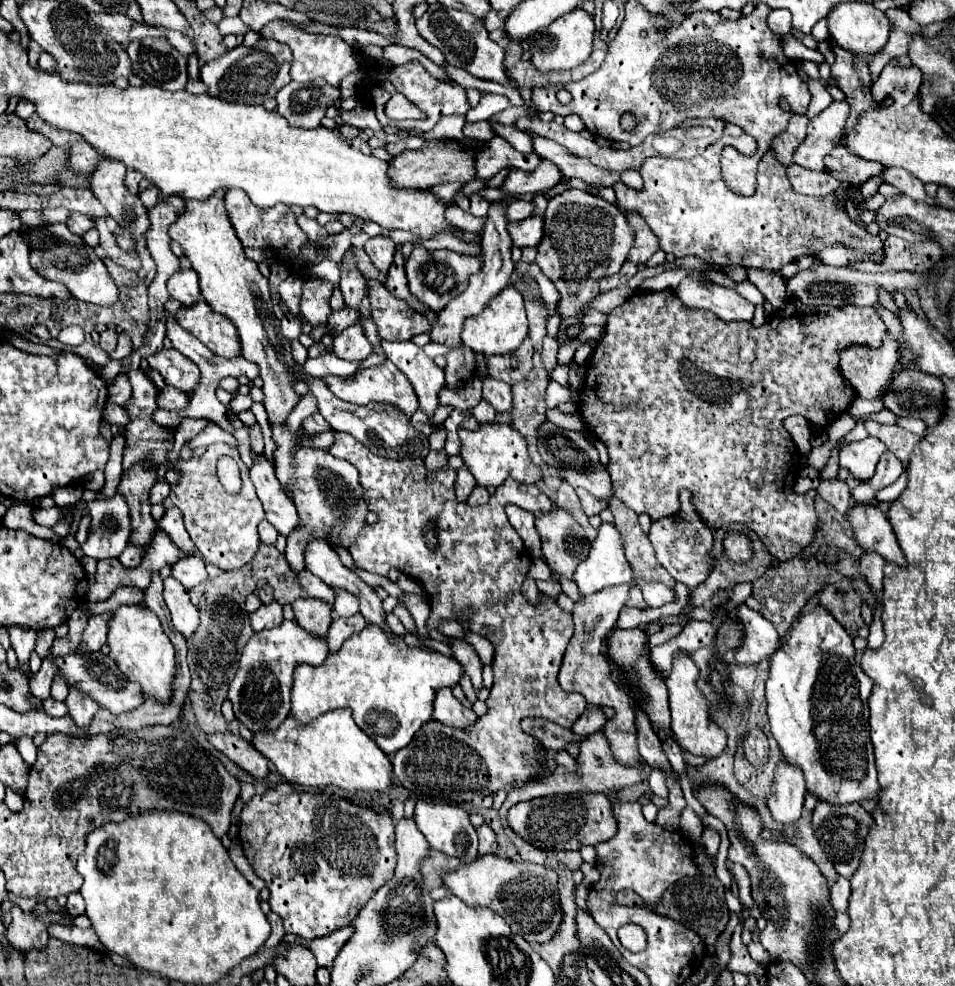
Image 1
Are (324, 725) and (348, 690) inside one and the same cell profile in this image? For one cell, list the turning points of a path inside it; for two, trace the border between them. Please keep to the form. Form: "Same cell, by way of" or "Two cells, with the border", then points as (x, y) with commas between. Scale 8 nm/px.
Two cells, with the border (290, 716), (293, 717), (293, 720), (297, 721), (297, 724), (307, 725), (324, 713), (329, 713), (339, 708), (348, 708), (356, 725), (390, 757)

